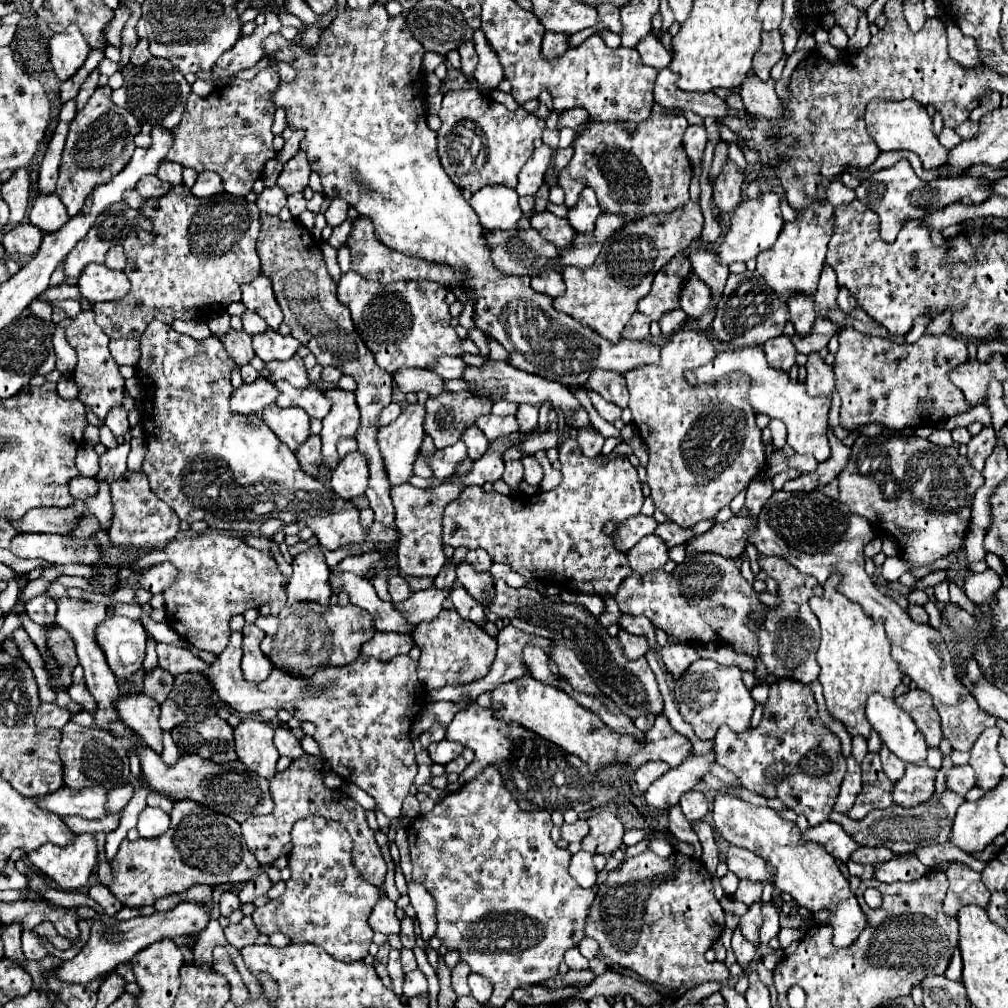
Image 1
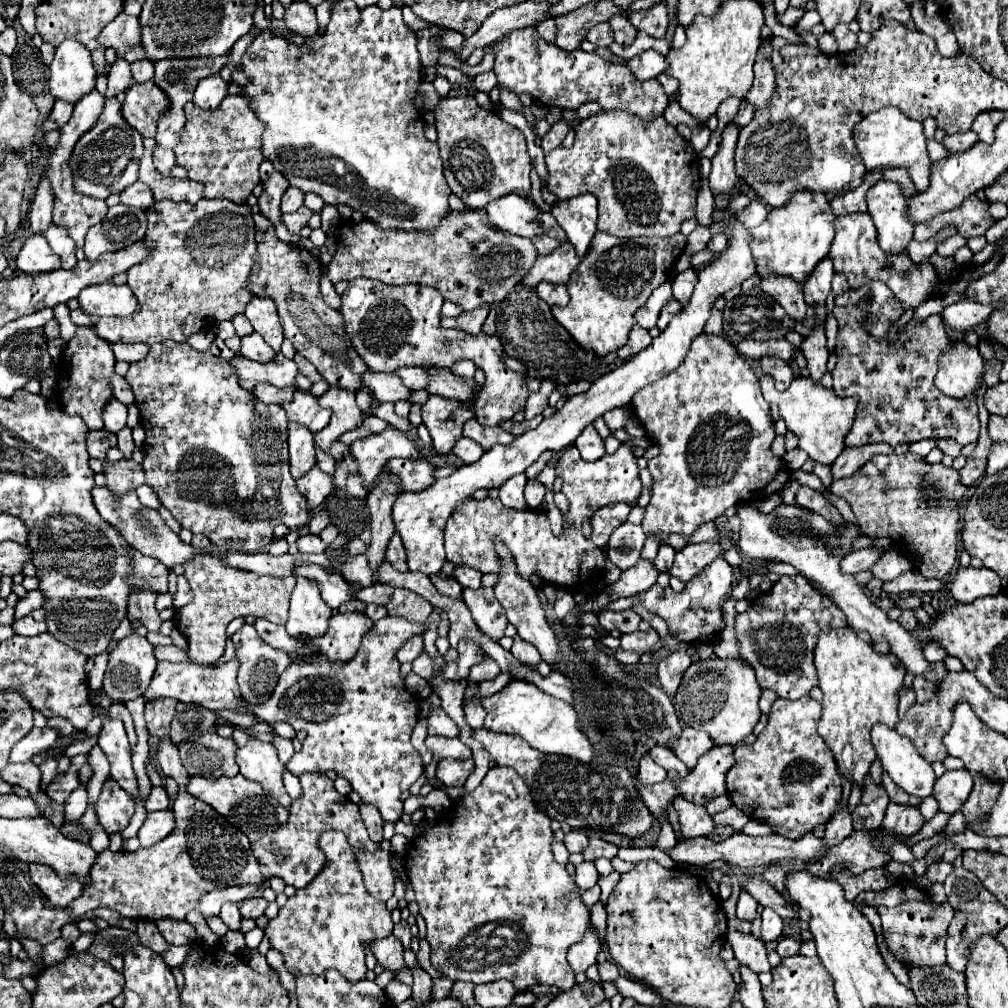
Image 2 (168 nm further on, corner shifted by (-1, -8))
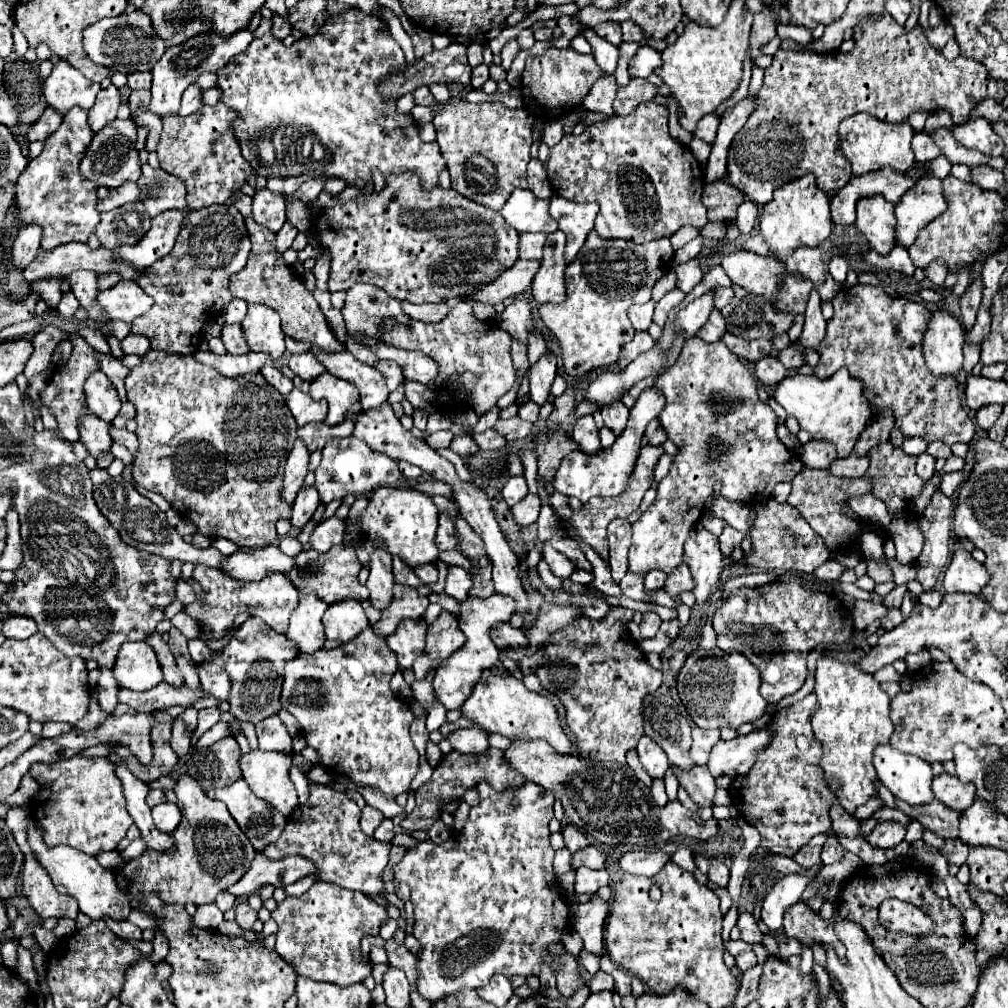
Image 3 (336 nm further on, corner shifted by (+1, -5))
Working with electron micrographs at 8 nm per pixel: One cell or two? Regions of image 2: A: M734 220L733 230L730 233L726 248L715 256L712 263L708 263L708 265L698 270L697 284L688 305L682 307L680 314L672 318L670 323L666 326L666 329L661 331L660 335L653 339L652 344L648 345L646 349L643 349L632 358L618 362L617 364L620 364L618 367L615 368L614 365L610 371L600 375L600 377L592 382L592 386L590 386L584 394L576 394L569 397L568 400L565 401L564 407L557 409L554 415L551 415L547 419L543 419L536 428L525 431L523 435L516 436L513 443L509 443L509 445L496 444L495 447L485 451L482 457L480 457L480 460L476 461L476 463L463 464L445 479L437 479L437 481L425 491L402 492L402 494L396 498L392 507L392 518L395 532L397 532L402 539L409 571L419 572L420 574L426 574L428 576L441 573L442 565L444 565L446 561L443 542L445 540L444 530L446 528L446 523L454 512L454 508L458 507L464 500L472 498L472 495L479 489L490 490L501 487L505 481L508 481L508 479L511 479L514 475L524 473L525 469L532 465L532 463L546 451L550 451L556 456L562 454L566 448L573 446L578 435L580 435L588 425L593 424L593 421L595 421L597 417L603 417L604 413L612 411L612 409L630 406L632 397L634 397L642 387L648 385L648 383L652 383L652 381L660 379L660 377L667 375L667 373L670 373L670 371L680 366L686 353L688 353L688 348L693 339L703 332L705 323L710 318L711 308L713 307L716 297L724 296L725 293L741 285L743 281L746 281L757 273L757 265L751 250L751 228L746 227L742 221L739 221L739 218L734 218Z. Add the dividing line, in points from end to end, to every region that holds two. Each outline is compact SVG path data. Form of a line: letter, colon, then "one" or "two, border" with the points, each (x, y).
A: one

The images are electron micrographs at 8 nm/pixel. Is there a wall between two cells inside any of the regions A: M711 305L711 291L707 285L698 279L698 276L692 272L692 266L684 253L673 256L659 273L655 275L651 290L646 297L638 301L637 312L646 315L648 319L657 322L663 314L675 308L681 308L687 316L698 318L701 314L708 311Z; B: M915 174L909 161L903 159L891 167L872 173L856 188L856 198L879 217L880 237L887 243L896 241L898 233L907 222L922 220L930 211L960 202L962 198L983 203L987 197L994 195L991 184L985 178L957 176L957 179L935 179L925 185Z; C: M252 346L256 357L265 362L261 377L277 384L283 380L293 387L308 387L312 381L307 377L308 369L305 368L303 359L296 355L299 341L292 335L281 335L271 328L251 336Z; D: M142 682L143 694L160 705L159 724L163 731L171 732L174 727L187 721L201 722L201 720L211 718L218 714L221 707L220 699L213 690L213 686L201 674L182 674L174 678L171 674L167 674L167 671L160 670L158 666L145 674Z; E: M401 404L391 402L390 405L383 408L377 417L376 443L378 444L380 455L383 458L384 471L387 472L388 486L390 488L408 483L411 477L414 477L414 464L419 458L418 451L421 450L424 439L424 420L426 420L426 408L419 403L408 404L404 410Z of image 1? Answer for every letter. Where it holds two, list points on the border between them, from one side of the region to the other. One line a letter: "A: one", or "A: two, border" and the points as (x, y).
A: two, border (691, 271), (684, 279), (679, 291), (680, 307)
B: one
C: two, border (295, 354), (286, 359), (274, 359), (265, 362)
D: two, border (174, 678), (169, 697), (161, 706)
E: two, border (402, 410), (392, 422), (378, 428)

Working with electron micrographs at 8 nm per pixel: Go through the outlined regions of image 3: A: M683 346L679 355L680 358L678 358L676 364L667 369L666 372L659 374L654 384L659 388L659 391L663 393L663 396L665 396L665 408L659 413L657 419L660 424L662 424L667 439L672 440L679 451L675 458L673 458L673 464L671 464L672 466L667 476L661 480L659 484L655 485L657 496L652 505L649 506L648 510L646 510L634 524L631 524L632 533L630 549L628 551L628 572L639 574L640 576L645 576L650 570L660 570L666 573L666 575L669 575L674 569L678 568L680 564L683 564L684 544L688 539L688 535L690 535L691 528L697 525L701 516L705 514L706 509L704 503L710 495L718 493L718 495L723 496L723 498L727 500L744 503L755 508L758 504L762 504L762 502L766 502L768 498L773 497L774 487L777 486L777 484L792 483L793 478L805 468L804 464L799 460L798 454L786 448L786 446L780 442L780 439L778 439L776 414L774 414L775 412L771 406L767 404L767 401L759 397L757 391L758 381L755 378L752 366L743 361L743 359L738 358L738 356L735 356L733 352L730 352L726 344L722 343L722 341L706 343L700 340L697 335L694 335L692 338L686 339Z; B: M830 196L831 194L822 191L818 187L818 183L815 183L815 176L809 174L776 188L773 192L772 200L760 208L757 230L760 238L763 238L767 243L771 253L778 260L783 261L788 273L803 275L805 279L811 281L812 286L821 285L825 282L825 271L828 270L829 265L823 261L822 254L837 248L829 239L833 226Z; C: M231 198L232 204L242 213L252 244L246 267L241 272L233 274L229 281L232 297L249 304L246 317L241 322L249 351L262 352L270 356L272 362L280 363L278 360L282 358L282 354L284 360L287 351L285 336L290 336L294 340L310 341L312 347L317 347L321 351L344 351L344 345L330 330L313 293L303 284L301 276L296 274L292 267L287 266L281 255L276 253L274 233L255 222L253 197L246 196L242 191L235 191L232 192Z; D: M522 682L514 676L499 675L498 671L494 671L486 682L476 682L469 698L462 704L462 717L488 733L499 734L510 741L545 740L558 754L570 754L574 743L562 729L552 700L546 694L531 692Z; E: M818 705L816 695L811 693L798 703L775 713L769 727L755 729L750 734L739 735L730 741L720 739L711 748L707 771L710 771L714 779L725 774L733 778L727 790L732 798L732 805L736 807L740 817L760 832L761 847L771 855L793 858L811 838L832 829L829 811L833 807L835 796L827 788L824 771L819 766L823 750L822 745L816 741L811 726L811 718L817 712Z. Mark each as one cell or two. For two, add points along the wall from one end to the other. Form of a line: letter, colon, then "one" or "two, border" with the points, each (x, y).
A: one
B: two, border (828, 239), (822, 240), (813, 247), (800, 245), (783, 261)
C: two, border (249, 305), (251, 303), (262, 303), (271, 308), (278, 315), (281, 329), (285, 335)
D: one
E: two, border (770, 726), (772, 736), (769, 743), (744, 774), (732, 777)

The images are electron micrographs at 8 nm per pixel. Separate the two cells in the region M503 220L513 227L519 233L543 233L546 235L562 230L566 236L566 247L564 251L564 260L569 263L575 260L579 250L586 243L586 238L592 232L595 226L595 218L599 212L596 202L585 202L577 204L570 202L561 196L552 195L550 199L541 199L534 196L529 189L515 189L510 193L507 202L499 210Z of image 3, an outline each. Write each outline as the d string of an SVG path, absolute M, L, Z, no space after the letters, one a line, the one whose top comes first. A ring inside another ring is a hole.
M515 189L499 211L503 220L519 233L550 235L559 226L550 216L549 204L549 199L538 198L529 189Z
M552 195L549 201L550 216L566 236L564 260L567 263L572 262L595 226L595 218L599 212L598 204L577 204L557 195Z

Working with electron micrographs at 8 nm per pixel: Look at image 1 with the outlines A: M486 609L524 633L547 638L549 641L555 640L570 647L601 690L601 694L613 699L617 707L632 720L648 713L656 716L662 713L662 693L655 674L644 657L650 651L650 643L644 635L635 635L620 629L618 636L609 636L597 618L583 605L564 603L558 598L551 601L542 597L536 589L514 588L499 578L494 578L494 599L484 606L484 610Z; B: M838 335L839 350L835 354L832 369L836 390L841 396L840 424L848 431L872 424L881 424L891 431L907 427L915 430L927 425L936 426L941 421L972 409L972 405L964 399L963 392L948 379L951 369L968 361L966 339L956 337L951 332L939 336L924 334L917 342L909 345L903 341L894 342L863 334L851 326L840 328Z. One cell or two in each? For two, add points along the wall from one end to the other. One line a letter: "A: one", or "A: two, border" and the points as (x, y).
A: two, border (618, 636), (617, 638), (622, 646), (622, 650), (629, 659), (639, 656), (643, 657)
B: one

